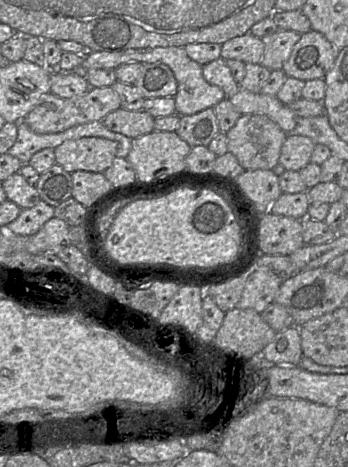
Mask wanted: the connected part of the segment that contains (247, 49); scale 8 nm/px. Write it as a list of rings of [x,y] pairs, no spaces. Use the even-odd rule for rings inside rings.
[[[250,33],[243,34],[221,44],[221,58],[238,60],[245,64],[259,64],[264,53],[262,39]]]

